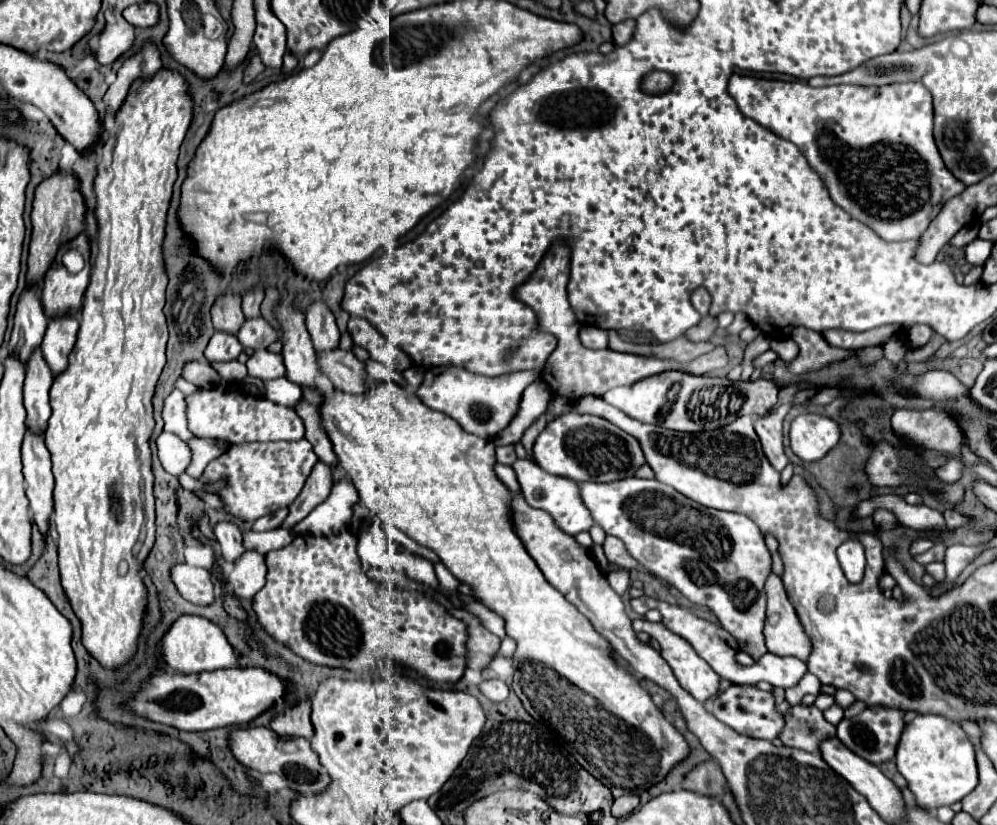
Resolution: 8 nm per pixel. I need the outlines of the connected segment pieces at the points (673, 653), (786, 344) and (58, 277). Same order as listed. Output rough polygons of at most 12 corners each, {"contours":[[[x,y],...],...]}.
{"contours":[[[634,620],[656,638],[680,686],[706,702],[720,676],[664,624]],[[772,340],[772,350],[784,360],[798,354],[794,340]],[[80,234],[60,246],[44,276],[42,304],[48,318],[80,308],[90,266],[70,274],[62,254],[76,246],[86,250]]]}

